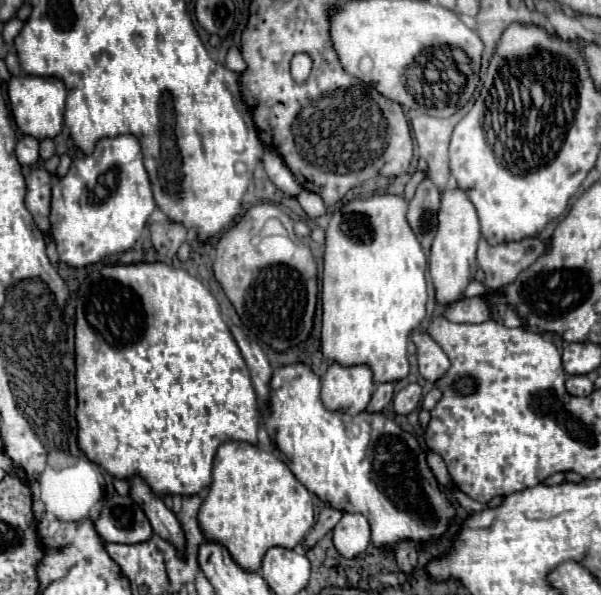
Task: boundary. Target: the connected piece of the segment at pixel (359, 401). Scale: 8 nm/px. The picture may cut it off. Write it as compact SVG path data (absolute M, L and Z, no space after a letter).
M331 364L321 386L321 400L329 410L359 414L367 408L375 390L373 372L367 364Z

